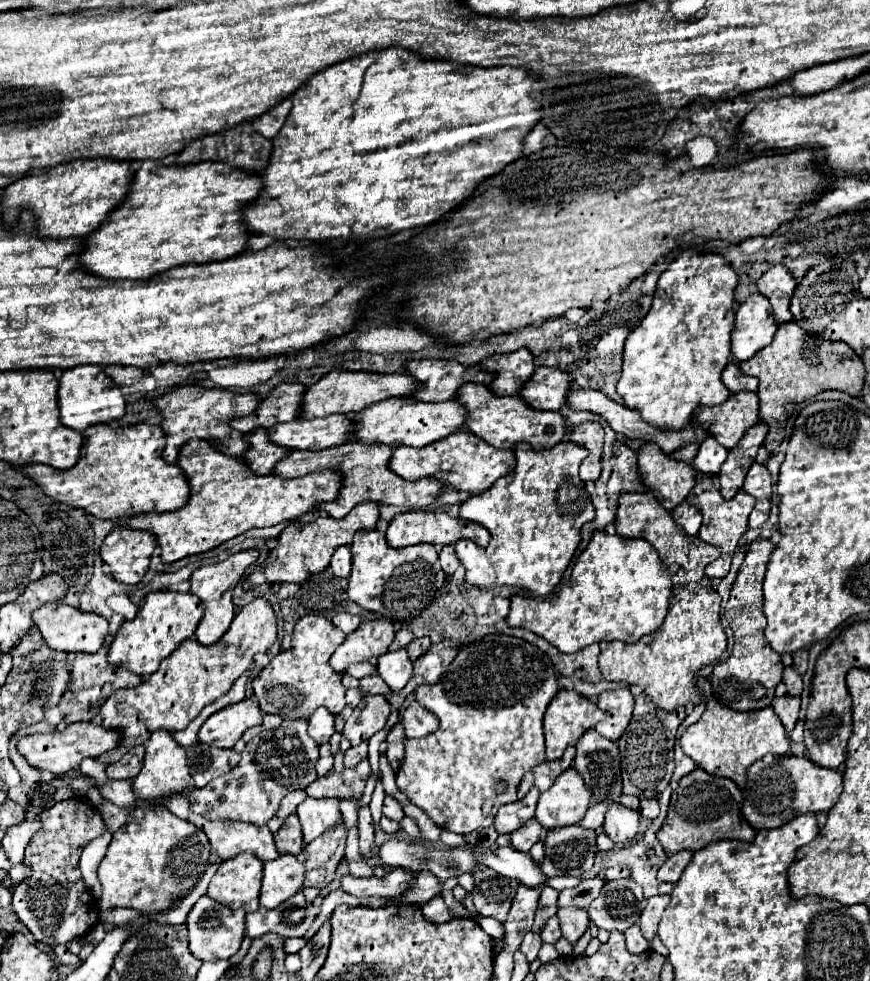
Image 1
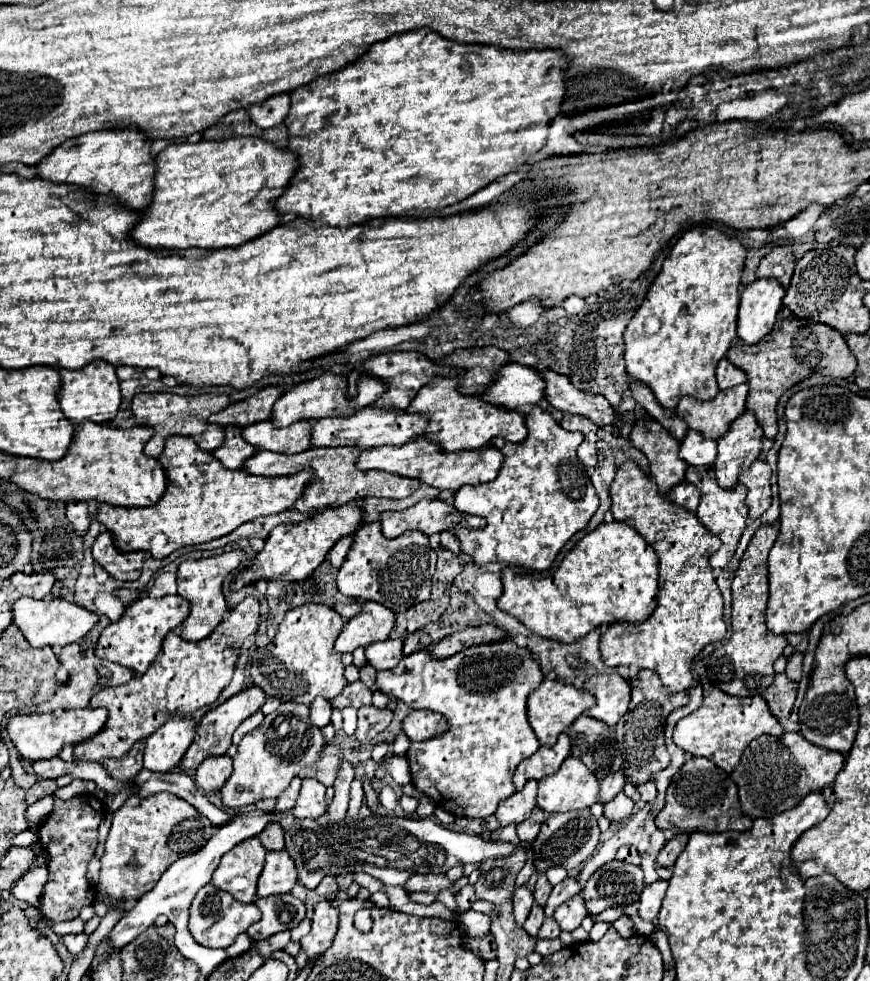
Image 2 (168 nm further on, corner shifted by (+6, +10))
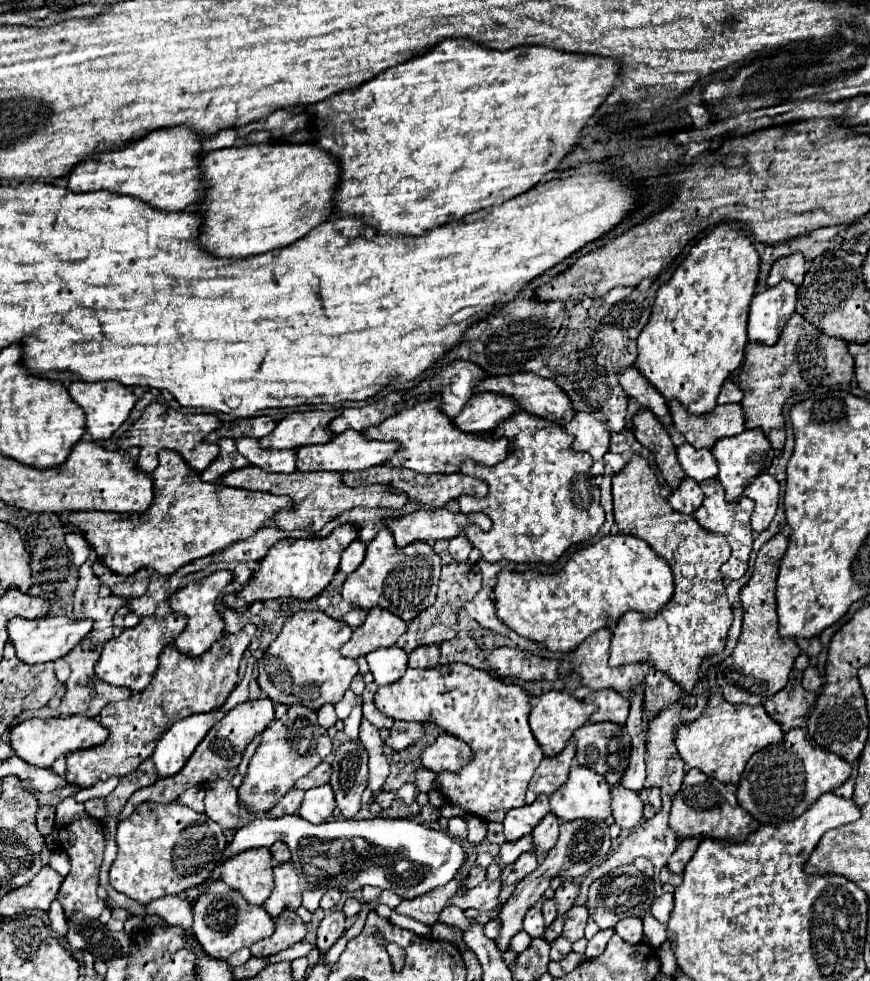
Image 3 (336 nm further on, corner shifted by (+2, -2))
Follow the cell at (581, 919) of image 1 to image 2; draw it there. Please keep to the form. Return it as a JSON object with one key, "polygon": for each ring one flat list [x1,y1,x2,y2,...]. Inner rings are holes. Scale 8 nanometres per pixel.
{"polygon":[[573,896,573,898,569,898,567,902,563,902,559,908,557,908,557,912,555,912,555,920,557,920,557,924,561,926,561,930,567,930,567,932,571,932,571,930,575,930,577,926,581,926,581,922,583,922,583,918,587,916,589,912,587,912,587,908,585,908,585,902,583,902,583,898,581,896]]}

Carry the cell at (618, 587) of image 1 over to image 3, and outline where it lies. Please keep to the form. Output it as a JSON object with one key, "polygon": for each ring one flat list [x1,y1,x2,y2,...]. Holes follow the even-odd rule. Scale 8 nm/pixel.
{"polygon":[[605,536,599,542,575,550,565,568,557,574,539,574,535,570,527,572,511,572,501,570,495,586,495,610,503,624,507,624,517,634,543,644,551,652,571,652,585,638,599,632,601,628,609,628,623,614,635,610,643,616,655,618,663,610,663,606,673,598,673,574,663,558,659,558,647,542,637,536]]}

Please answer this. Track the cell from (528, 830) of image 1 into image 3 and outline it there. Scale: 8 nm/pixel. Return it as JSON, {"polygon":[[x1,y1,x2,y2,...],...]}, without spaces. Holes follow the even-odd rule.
{"polygon":[[547,814,541,822,539,822,539,826,535,826,535,830,533,830,533,852,537,854,537,856,543,856,543,854,547,854,553,846,555,846,555,842,557,842,557,836,559,836,559,818,555,816,555,814]]}

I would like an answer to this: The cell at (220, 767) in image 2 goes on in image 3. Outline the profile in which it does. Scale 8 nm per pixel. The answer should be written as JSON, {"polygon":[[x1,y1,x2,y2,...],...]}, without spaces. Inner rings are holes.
{"polygon":[[215,780,207,788,205,814,221,824,225,830,235,830,239,820,237,790,227,780]]}

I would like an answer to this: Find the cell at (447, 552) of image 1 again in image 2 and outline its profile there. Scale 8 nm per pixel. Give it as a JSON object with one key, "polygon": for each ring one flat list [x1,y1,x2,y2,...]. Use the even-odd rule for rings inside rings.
{"polygon":[[449,530,447,532,441,532,441,546,447,548,447,550,451,550,451,552,459,552,459,540]]}

